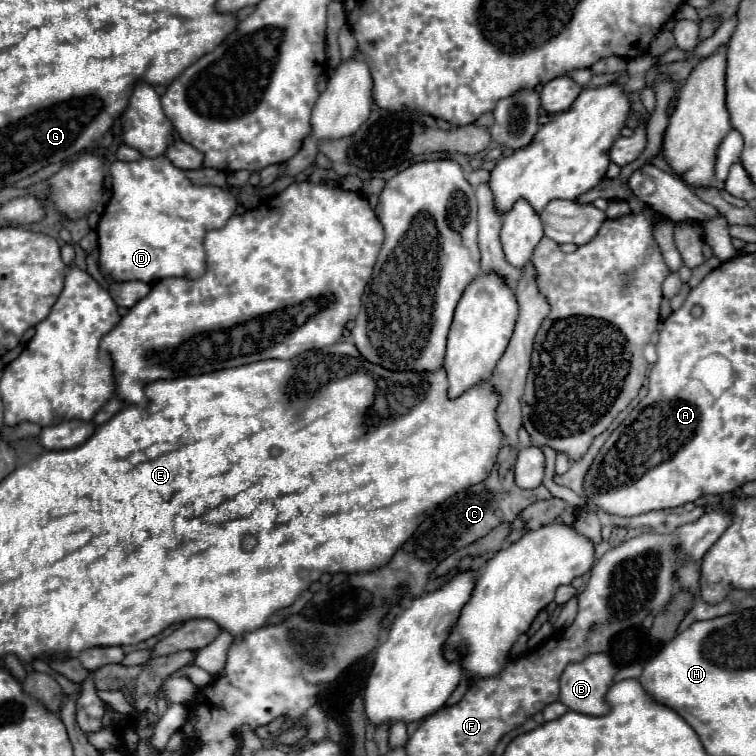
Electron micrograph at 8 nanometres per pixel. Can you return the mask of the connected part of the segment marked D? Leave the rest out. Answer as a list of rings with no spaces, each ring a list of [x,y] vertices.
[[[165,156],[141,158],[137,162],[117,160],[109,166],[109,172],[113,176],[113,196],[97,226],[99,268],[103,276],[113,282],[141,280],[145,284],[153,284],[163,278],[201,278],[205,274],[203,238],[207,230],[219,230],[225,226],[227,218],[231,218],[237,208],[237,198],[233,198],[225,188],[193,186],[185,178],[185,172],[175,168]]]

